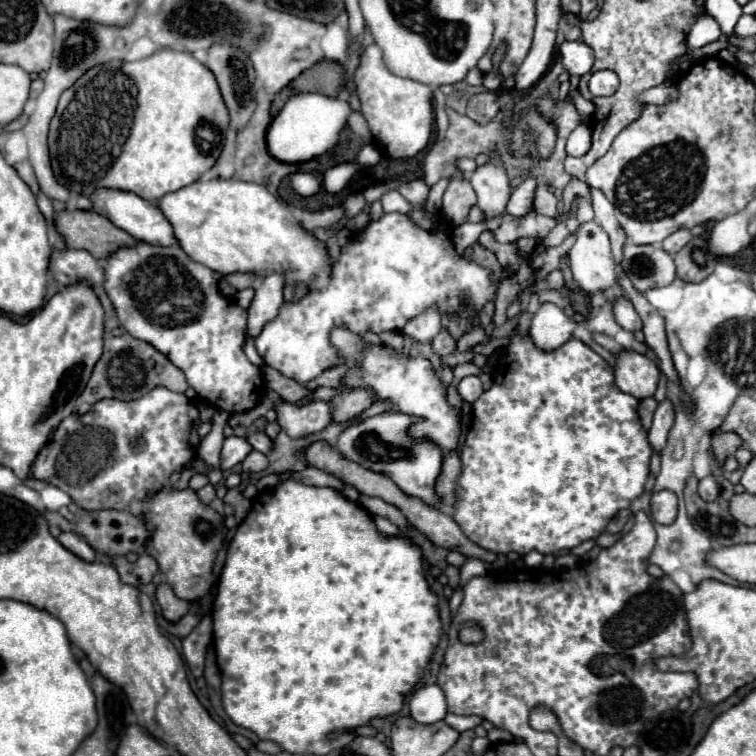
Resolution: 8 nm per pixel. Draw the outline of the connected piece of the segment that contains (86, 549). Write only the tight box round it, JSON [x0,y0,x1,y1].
[58,532,96,562]

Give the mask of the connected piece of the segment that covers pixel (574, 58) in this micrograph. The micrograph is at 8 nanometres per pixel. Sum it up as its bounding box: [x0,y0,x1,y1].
[560,40,594,78]

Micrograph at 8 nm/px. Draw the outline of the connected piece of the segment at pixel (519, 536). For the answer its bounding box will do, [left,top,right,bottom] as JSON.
[452,332,652,556]

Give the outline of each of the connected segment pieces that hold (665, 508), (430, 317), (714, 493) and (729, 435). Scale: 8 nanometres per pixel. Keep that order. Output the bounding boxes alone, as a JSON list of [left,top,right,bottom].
[[650,490,678,524],[402,308,442,342],[698,476,720,502],[712,432,742,464]]

